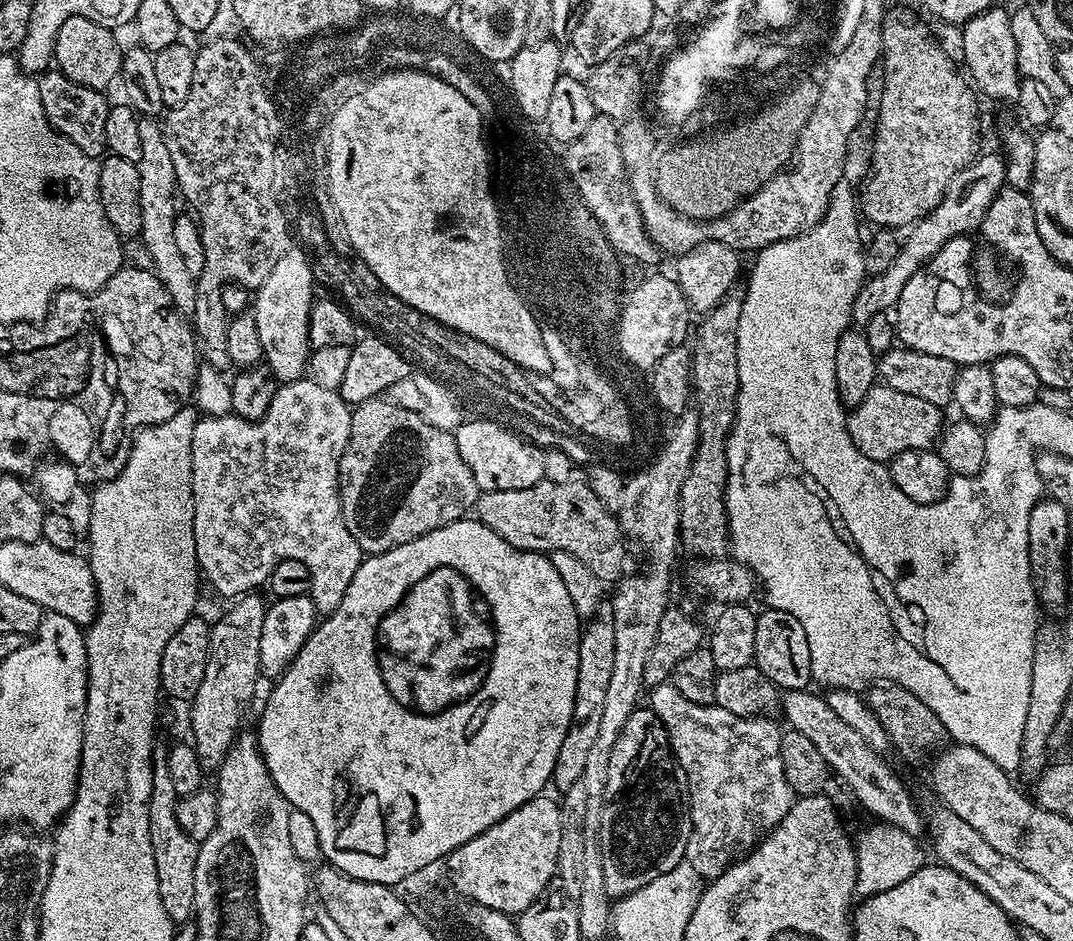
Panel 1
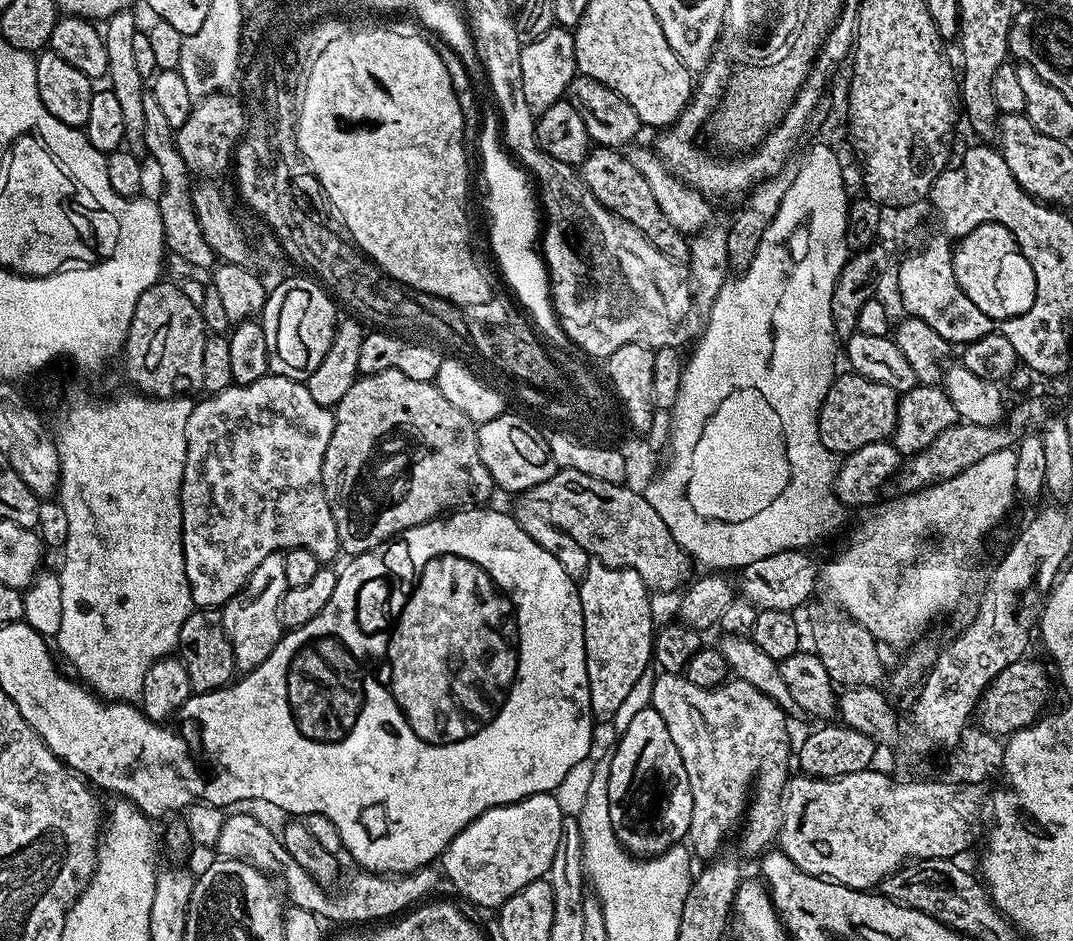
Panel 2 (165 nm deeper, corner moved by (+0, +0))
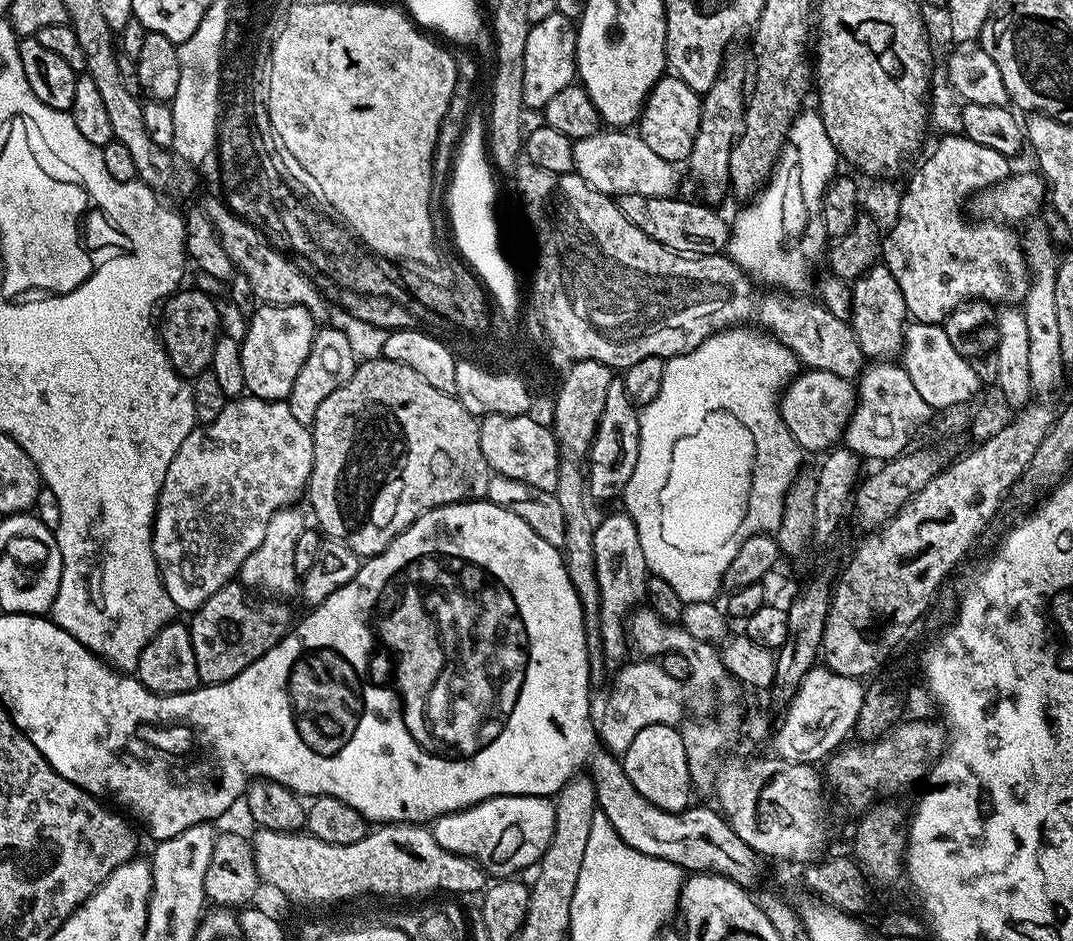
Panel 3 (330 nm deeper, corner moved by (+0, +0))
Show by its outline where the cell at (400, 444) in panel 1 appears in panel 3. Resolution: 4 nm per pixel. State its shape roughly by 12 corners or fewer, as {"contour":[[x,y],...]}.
{"contour":[[383,358],[310,427],[306,500],[376,556],[487,497],[480,420]]}

